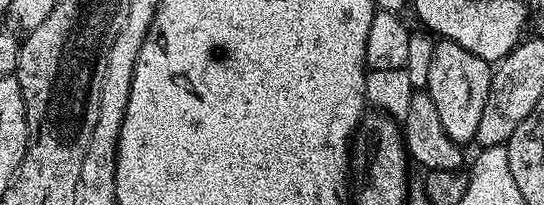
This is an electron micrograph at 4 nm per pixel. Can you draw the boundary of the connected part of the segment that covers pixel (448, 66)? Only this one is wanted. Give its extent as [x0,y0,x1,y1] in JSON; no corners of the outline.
[426,38,494,146]

